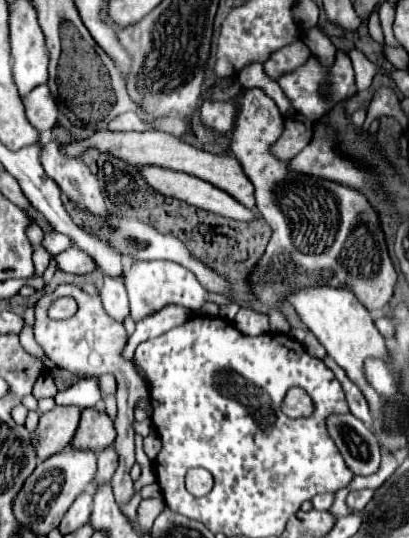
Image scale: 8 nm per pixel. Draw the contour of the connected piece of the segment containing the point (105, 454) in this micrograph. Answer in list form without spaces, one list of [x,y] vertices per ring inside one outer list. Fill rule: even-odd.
[[[113,446],[101,450],[99,452],[99,474],[95,478],[95,484],[99,484],[99,482],[111,482],[111,476],[117,470],[117,464],[119,464],[119,454],[115,452]]]

